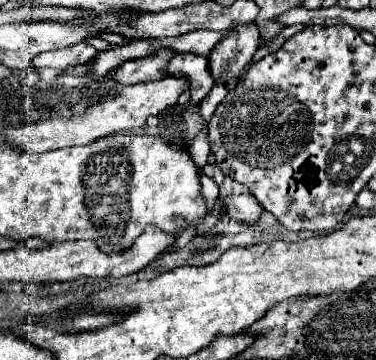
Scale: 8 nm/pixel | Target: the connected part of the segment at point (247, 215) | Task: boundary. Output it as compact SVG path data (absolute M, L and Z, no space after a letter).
M205 165L203 173L219 185L221 207L233 221L255 225L261 219L263 207L253 199L253 195L249 195L249 191L245 191L245 187L241 187L241 183L221 175L221 169L217 165Z

